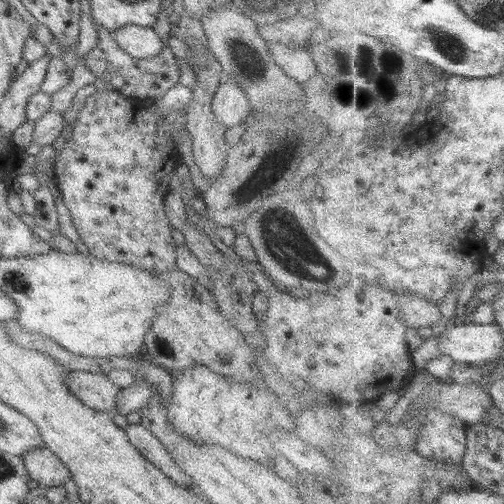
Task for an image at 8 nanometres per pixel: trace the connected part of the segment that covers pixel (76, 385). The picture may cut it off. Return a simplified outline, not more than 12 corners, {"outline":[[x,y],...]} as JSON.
{"outline":[[68,371],[65,383],[83,405],[115,408],[121,388],[106,375]]}

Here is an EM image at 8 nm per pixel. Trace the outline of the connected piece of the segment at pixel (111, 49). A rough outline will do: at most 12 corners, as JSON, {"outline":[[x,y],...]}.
{"outline":[[98,25],[83,63],[123,96],[161,97],[179,82],[166,44],[140,59]]}

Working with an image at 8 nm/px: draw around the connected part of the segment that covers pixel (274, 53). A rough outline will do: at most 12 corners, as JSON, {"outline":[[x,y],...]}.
{"outline":[[267,43],[280,69],[310,86],[316,63],[307,50]]}

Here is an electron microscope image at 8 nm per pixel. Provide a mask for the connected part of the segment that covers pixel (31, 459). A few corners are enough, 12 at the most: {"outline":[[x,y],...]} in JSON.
{"outline":[[45,447],[21,458],[30,479],[48,489],[72,478]]}

